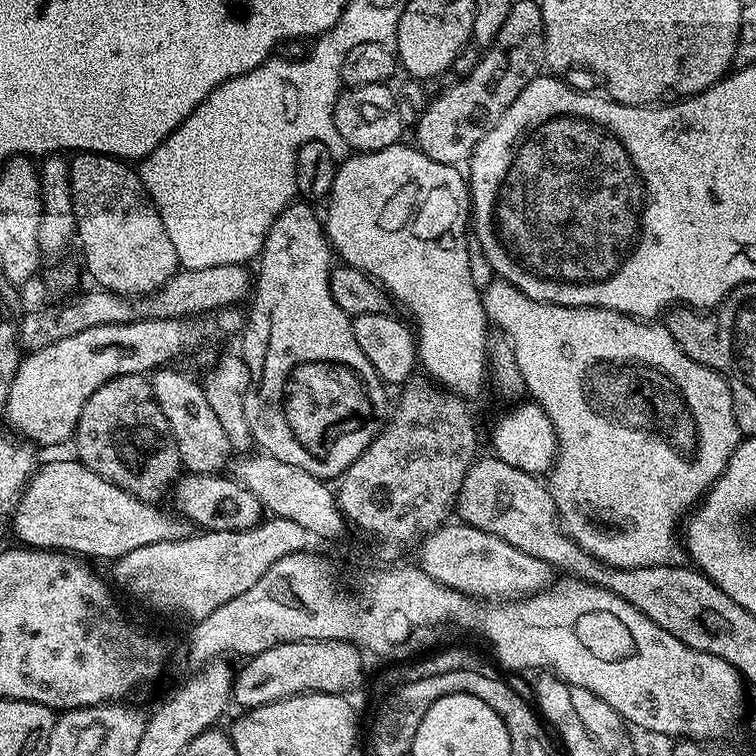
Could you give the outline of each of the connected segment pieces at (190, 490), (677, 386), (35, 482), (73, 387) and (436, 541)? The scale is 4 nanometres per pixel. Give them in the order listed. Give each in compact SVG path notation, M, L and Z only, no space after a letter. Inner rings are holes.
M194 472L181 475L174 485L174 496L175 492L176 504L180 507L178 510L183 519L193 525L196 523L196 528L205 532L245 531L262 520L260 499L239 480L228 474Z
M492 278L492 281L488 284L488 289L483 289L482 299L484 313L487 314L489 321L495 327L497 324L505 332L501 333L512 346L514 368L524 380L527 395L532 395L529 397L544 411L546 418L550 420L556 431L556 459L552 461L552 467L546 476L546 483L548 492L554 498L554 506L560 511L561 517L565 521L576 520L576 524L567 525L566 531L569 538L579 548L586 550L586 554L590 554L595 560L599 560L601 564L607 564L610 568L649 568L650 566L662 566L663 564L679 565L683 561L680 559L685 559L686 552L678 539L678 529L681 527L686 513L696 507L704 493L712 487L712 483L726 470L734 450L740 445L742 439L740 428L736 425L736 415L732 409L732 395L728 389L728 383L714 370L694 362L694 358L690 358L680 349L678 342L674 342L674 338L663 323L637 320L635 316L627 316L621 312L606 310L605 308L571 308L570 306L558 306L546 302L534 302L530 298L526 298L526 294L522 294L517 288L510 286L508 280L499 278ZM682 410L694 410L696 418L698 418L698 426L700 426L700 432L702 432L698 464L696 464L696 468L682 468L682 470L680 468L670 468L670 476L666 472L662 472L662 476L660 476L662 482L658 484L658 480L654 480L654 484L650 484L648 472L646 472L646 476L644 476L644 472L640 472L644 464L648 464L648 468L654 468L654 462L676 462L672 452L668 452L660 444L660 440L654 432L660 432L664 422L670 424L672 420L676 420L676 414L682 414ZM602 512L612 514L612 518L618 520L618 522L626 522L630 518L630 528L626 528L626 534L620 534L614 540L604 540L598 534L596 524L590 520L594 514L602 514Z
M79 459L52 460L49 464L41 463L33 471L32 476L24 485L23 492L16 502L16 511L10 521L11 531L23 545L30 548L46 548L49 550L65 550L70 554L81 554L83 557L97 556L100 560L115 562L120 556L129 554L140 546L150 543L180 540L190 532L189 525L179 515L167 516L155 503L140 500L117 484L112 484L106 478L94 474L81 464Z
M173 318L170 320L139 320L129 324L107 324L106 326L90 326L90 330L82 330L70 338L62 338L44 348L29 351L23 357L10 382L10 390L2 412L17 437L39 444L64 444L73 439L86 402L106 382L116 376L139 376L167 365L179 352L194 347L204 334L201 321L196 318Z
M461 522L445 523L427 533L419 544L418 566L429 580L485 602L519 600L544 591L554 580L554 569L545 560L526 554L508 540Z

